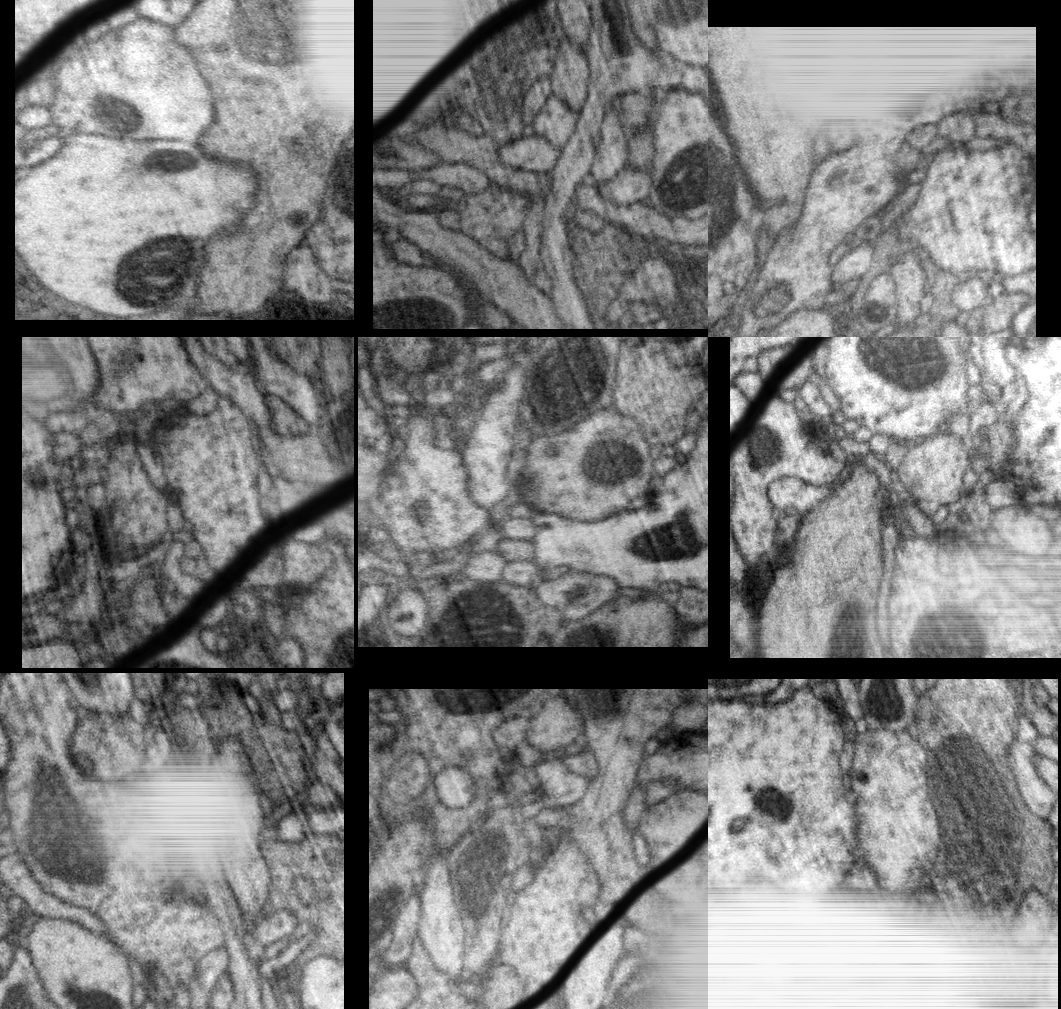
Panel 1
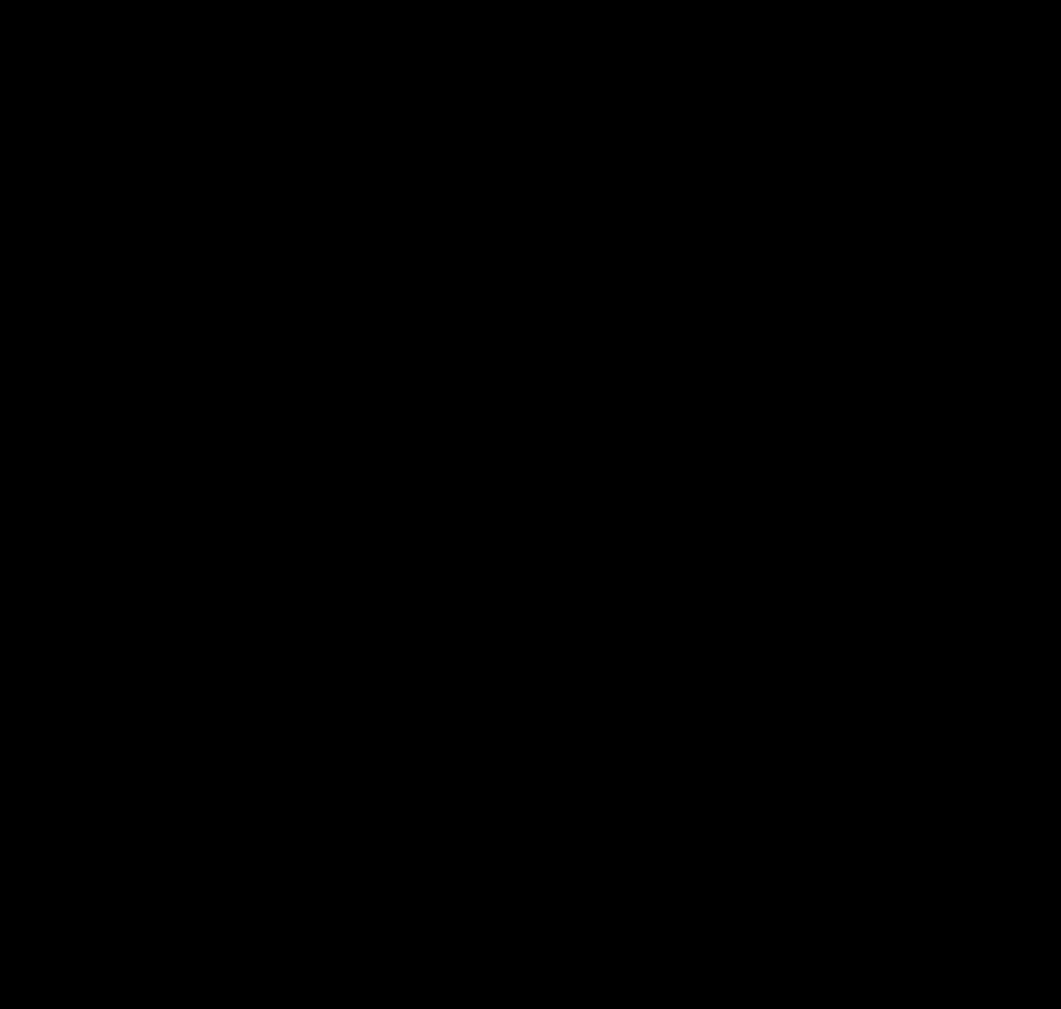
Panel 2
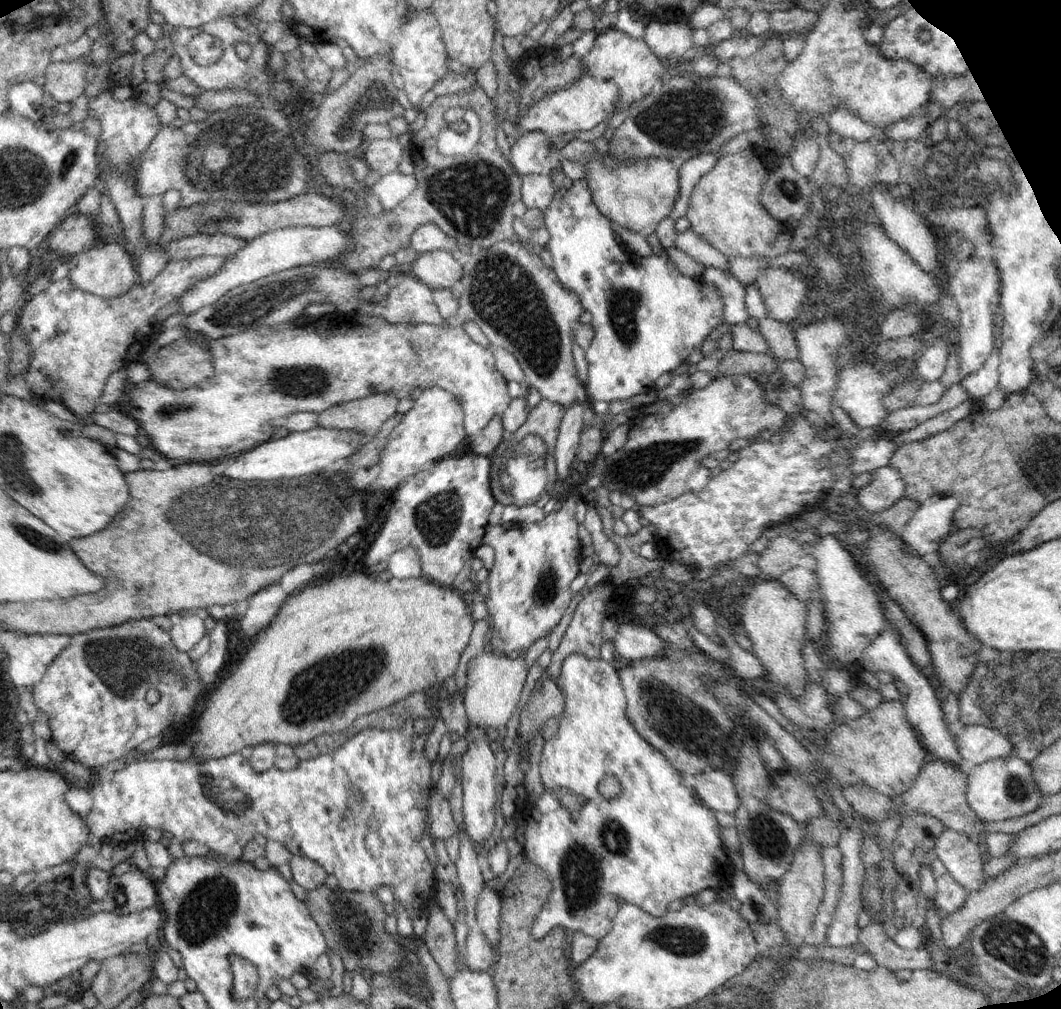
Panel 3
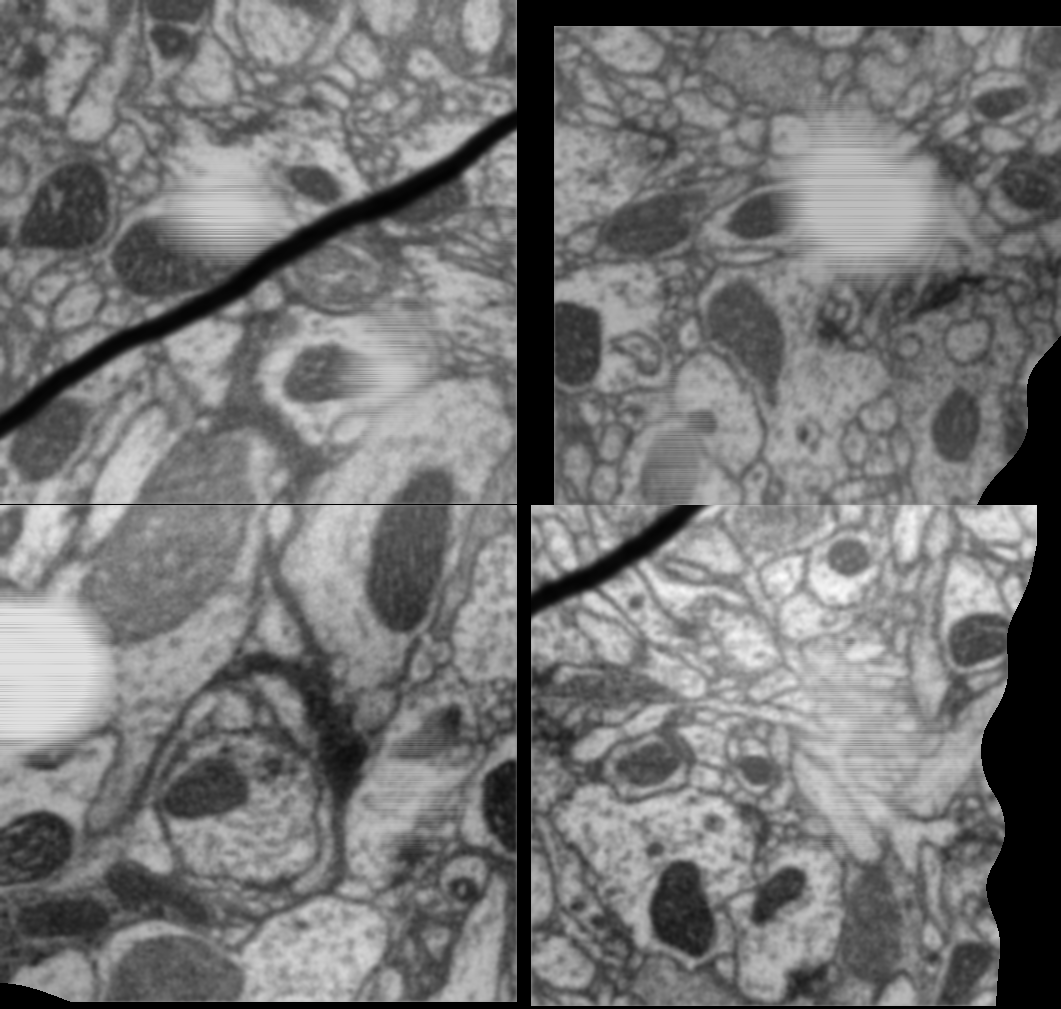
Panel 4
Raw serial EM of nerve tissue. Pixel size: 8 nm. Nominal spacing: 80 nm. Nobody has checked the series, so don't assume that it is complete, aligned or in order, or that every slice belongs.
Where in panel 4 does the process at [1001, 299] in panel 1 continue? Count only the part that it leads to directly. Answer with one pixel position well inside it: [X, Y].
[615, 439]

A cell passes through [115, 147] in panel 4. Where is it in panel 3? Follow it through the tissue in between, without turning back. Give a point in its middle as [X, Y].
[536, 191]

